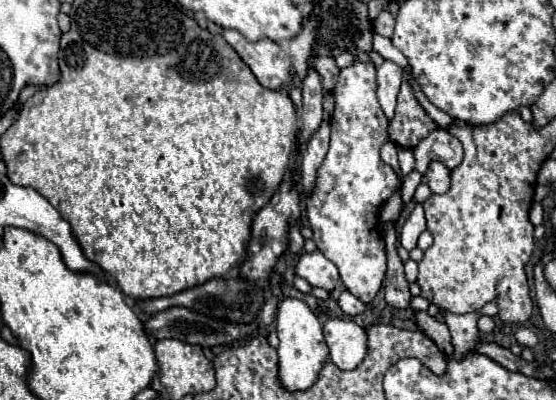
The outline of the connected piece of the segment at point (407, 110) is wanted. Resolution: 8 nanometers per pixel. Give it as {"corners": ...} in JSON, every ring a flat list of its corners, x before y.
{"corners":[[406,66,402,76,402,88,398,94,398,106,396,106,394,118,388,122,390,140,402,148,416,148,422,138,426,138,432,130,440,128,420,106,412,90,410,76,412,76,412,70,410,66]]}

